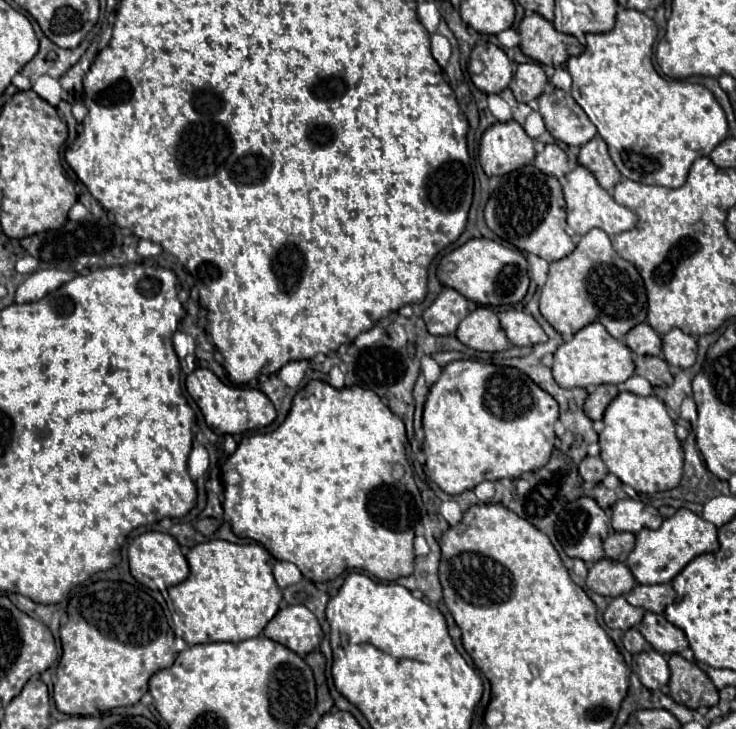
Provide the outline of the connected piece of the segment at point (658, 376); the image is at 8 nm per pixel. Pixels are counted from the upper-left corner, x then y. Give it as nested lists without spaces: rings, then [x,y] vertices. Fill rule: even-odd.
[[[636,356],[636,374],[646,378],[652,386],[670,386],[672,374],[668,364],[660,356]]]

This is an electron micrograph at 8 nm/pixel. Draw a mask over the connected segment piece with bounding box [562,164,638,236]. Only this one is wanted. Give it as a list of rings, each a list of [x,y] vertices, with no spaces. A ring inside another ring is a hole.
[[[576,166],[568,176],[566,176],[566,184],[564,184],[564,200],[566,200],[566,212],[568,212],[568,226],[578,234],[584,236],[588,230],[592,228],[600,228],[604,230],[608,236],[616,236],[620,232],[632,230],[638,222],[636,214],[620,204],[614,202],[614,198],[596,182],[596,178],[592,176],[590,170],[586,170],[584,166]]]

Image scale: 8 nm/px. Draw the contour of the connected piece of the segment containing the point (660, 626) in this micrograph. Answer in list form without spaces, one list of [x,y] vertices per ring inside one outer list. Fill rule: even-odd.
[[[646,612],[638,624],[638,632],[654,646],[660,654],[680,654],[688,648],[688,640],[680,628],[670,624],[662,614]]]

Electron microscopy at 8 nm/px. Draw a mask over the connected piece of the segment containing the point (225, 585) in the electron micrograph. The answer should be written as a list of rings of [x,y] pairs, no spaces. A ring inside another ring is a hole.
[[[210,540],[196,544],[188,552],[186,560],[190,564],[190,576],[168,590],[172,602],[167,605],[172,613],[174,634],[186,640],[190,646],[209,642],[238,643],[260,636],[264,626],[280,609],[282,600],[282,590],[272,576],[272,556],[268,550],[260,544],[232,544],[226,540]]]

